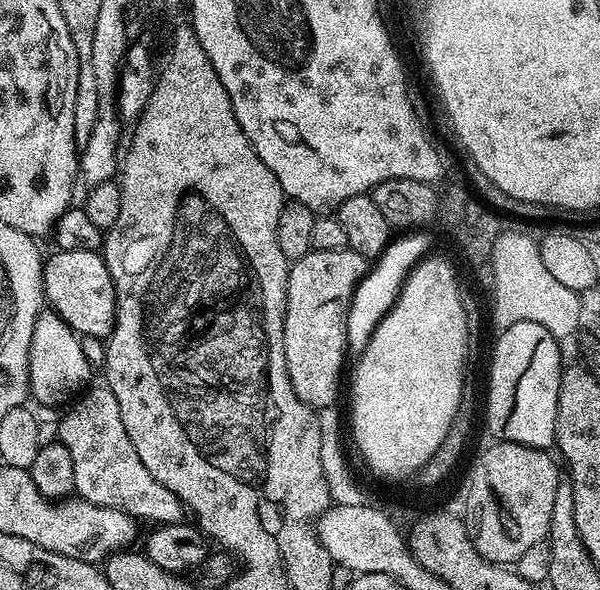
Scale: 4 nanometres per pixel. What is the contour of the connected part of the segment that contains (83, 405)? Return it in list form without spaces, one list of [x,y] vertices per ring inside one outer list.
[[[108,387],[101,388],[91,388],[89,391],[83,392],[69,406],[71,409],[63,415],[62,422],[58,425],[57,440],[68,449],[72,457],[75,472],[74,493],[88,503],[124,511],[129,517],[142,523],[150,521],[149,523],[159,525],[179,524],[183,520],[182,513],[184,514],[182,501],[176,499],[176,495],[172,495],[172,491],[168,491],[168,487],[164,487],[164,483],[156,483],[156,479],[152,479],[148,467],[144,467],[144,463],[140,463],[140,455],[136,455],[136,447],[132,447],[132,439],[128,439],[128,431],[124,431],[124,423],[120,423],[120,406],[116,404],[116,395],[112,395],[112,391]]]

